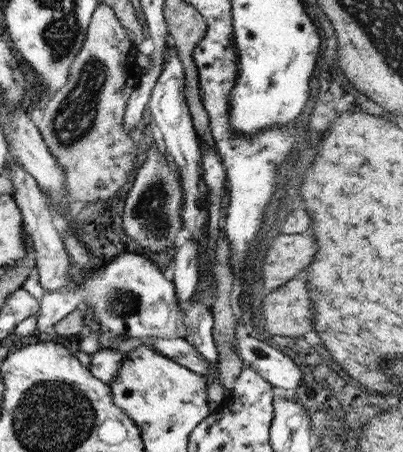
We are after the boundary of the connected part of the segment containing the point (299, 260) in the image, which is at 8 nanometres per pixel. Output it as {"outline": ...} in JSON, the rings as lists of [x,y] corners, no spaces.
{"outline":[[[279,235],[269,245],[267,256],[263,259],[263,285],[266,290],[273,290],[291,281],[295,275],[299,275],[303,269],[309,267],[313,255],[319,251],[317,239],[313,235]]]}

